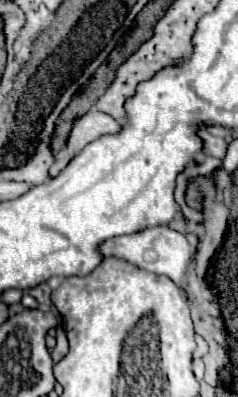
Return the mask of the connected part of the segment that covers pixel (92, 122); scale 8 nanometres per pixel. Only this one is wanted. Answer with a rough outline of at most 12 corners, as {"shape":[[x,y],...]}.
{"shape":[[97,109],[73,121],[67,157],[73,159],[87,143],[121,125]]}

